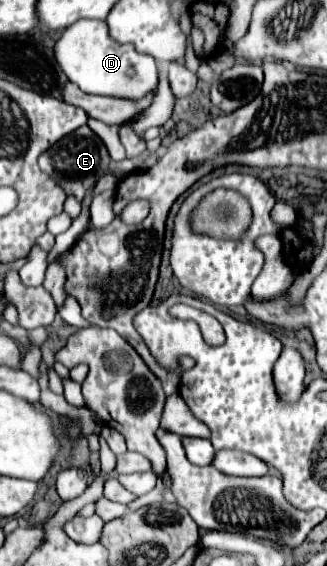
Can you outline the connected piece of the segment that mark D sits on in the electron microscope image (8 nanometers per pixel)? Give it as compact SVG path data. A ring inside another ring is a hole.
M81 19L67 27L55 43L55 59L69 81L91 95L139 101L145 95L155 93L159 85L155 59L151 55L137 53L133 45L123 45L111 39L107 23L99 19Z

